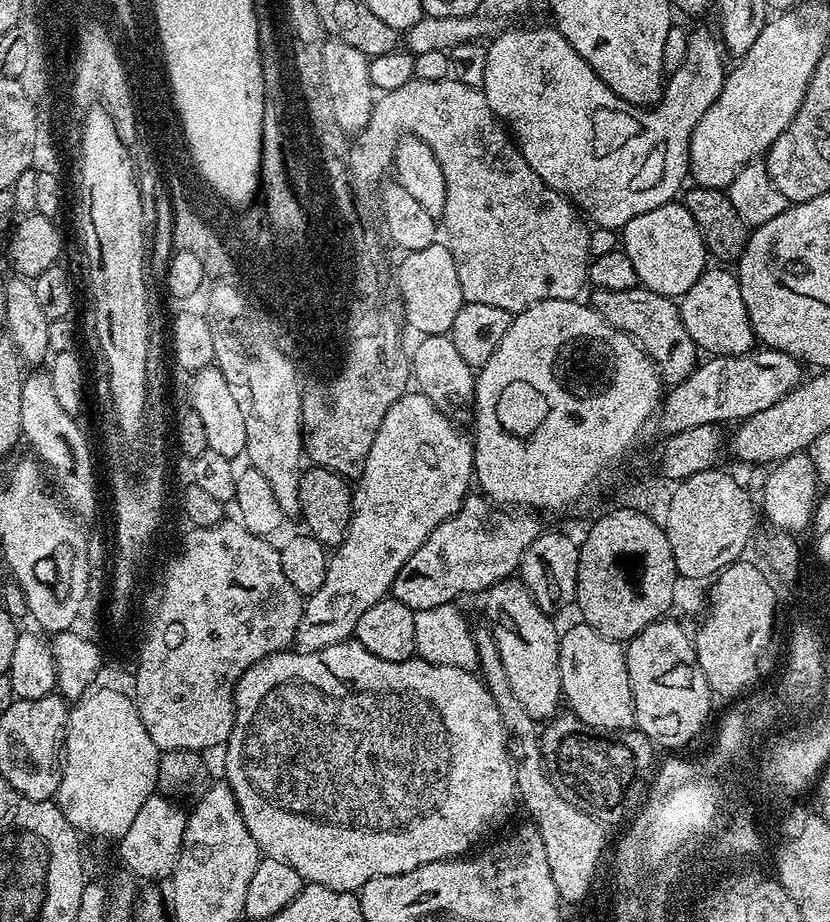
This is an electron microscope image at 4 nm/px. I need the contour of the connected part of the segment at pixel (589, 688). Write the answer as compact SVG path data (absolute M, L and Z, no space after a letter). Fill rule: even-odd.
M576 622L573 628L563 629L560 637L558 670L562 700L586 726L619 734L631 729L636 722L630 674L626 670L625 649L610 638L602 638L588 624Z

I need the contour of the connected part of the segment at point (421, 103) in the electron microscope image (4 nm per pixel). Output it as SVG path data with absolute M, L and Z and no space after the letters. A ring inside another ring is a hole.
M414 78L410 82L406 82L406 86L398 86L398 90L383 93L376 102L380 106L380 112L396 112L396 116L412 116L412 128L416 128L417 138L424 140L430 146L430 150L434 150L439 165L442 166L442 174L446 179L446 206L441 216L442 228L443 231L445 228L449 237L446 237L446 243L457 267L459 285L462 286L462 296L465 303L485 303L488 306L495 306L515 314L543 300L574 300L581 295L579 292L588 284L589 225L576 205L567 196L553 190L541 176L534 174L534 170L530 170L526 158L516 147L511 135L506 131L505 125L490 110L481 89L471 88L451 78L438 82L422 82Z

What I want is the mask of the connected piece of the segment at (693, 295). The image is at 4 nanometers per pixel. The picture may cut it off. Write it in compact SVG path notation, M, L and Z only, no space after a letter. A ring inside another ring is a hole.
M724 266L712 267L705 267L704 273L698 278L698 282L694 282L694 286L690 286L690 290L686 290L686 294L679 297L678 303L682 322L701 353L708 352L704 354L709 357L744 356L757 347L758 341L752 329L750 318L746 314L746 304L742 302L742 290L737 273L735 271L727 272L729 269Z

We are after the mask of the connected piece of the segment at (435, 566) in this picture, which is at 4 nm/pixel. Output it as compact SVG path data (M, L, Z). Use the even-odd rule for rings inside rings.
M480 494L467 495L461 508L438 525L398 571L391 586L391 599L402 602L417 613L459 601L459 596L464 596L467 592L487 593L499 580L507 580L517 575L530 542L534 542L534 538L541 534L542 525L539 518L541 519L539 515L528 510L509 510L507 507L497 506Z

